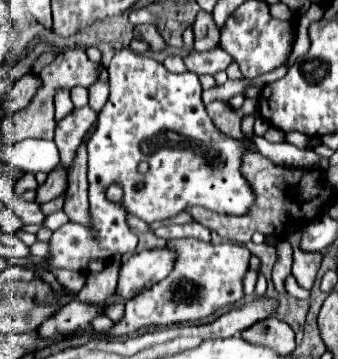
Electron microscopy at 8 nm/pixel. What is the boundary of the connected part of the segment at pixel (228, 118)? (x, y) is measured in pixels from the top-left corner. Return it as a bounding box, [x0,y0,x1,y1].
[206,100,257,140]

